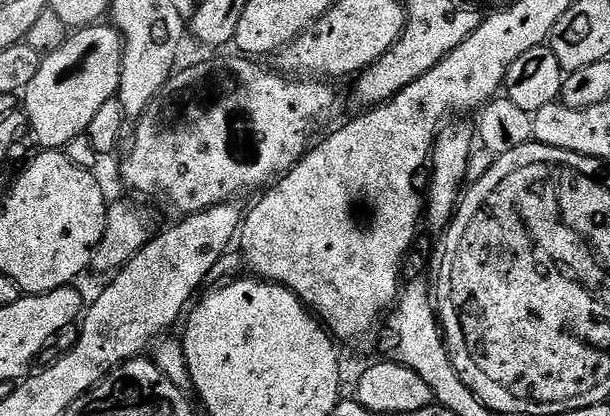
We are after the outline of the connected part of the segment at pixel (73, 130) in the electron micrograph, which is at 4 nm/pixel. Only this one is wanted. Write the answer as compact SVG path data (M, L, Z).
M106 22L71 31L60 50L45 53L36 78L32 78L24 93L28 132L39 144L37 147L62 150L72 138L85 136L104 102L117 97L121 69L122 35Z

